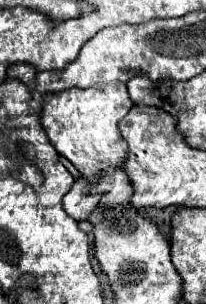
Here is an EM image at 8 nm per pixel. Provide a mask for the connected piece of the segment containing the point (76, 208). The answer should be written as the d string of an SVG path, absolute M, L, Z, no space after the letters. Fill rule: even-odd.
M78 178L72 188L64 194L62 204L68 216L72 216L74 220L88 220L92 214L92 208L96 208L100 202L100 194L94 194L88 188L88 180L86 178Z

